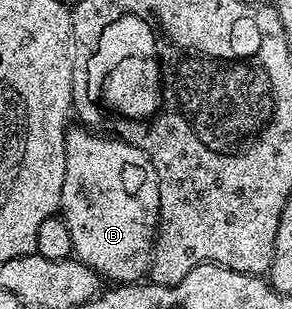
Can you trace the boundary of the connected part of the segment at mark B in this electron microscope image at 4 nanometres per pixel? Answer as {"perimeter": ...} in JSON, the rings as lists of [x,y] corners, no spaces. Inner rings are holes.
{"perimeter":[[[68,128],[65,139],[65,187],[61,187],[61,203],[59,204],[63,222],[69,227],[69,235],[73,239],[73,253],[80,261],[84,261],[90,269],[95,270],[100,278],[111,280],[111,283],[139,283],[148,276],[151,268],[151,255],[155,248],[155,235],[159,228],[159,180],[157,171],[151,162],[146,148],[130,145],[127,141],[114,141],[111,137],[98,137],[87,129]]]}

